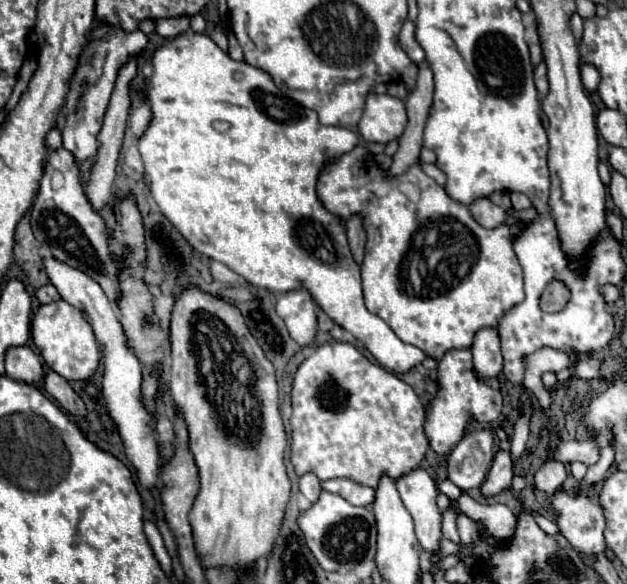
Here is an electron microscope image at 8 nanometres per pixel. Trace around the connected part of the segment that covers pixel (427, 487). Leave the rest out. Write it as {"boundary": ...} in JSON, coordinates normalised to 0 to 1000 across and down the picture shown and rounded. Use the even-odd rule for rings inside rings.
{"boundary":[[[662,801],[649,815],[633,822],[636,849],[662,890],[662,918],[668,935],[687,949],[687,966],[697,966],[707,952],[700,945],[703,932],[703,873],[697,870],[697,832],[687,815]]]}

